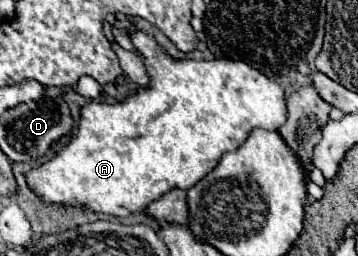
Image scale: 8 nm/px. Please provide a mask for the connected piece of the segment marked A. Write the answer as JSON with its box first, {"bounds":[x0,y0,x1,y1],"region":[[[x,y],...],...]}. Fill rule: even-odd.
{"bounds":[26,31,286,217],"region":[[[144,31],[130,35],[140,51],[150,75],[150,89],[140,89],[122,103],[88,103],[80,113],[78,133],[72,141],[48,163],[26,173],[30,187],[50,203],[84,205],[92,211],[128,217],[142,211],[152,201],[166,195],[170,189],[190,189],[208,175],[228,151],[238,149],[254,127],[278,131],[286,121],[286,101],[282,87],[242,61],[174,61],[154,43]]]}

